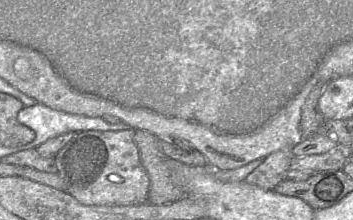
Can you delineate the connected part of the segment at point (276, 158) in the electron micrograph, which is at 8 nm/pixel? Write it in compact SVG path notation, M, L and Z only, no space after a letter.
M282 149L268 155L263 163L244 180L265 190L273 190L286 180L294 155L291 149Z

